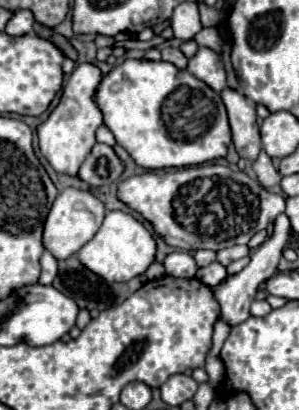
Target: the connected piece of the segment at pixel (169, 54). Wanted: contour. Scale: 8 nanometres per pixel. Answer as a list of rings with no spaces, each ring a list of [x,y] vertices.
[[[163,47],[161,49],[161,59],[173,63],[179,69],[185,69],[187,67],[187,57],[177,47]]]

